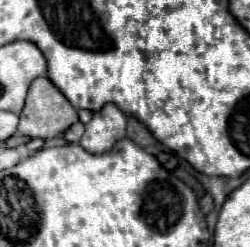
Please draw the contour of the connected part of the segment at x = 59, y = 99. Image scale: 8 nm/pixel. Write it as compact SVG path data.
M48 77L32 81L18 131L26 137L54 139L74 123L78 123L78 113L54 83Z

